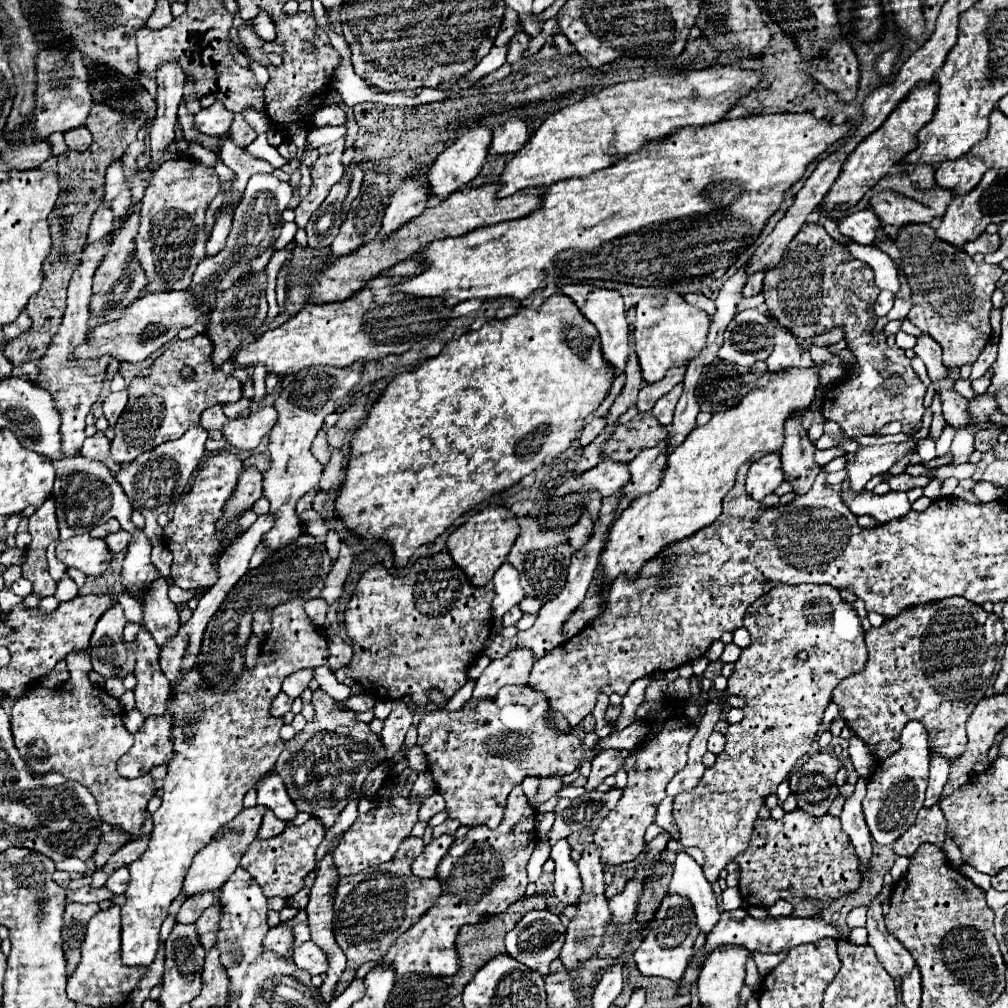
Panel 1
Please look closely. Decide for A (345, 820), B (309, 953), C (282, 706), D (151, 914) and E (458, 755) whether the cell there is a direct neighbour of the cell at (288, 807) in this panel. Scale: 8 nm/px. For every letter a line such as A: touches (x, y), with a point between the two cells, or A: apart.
A: apart
B: apart
C: apart
D: touches (263, 776)
E: apart

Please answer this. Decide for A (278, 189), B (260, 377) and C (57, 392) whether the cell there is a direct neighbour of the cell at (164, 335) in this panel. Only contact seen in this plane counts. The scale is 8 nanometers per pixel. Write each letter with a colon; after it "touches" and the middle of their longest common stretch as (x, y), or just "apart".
A: touches (198, 300)
B: apart
C: touches (91, 358)

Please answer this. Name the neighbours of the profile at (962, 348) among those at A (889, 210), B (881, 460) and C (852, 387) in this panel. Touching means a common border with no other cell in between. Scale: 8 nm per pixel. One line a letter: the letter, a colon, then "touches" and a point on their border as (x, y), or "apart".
A: touches (915, 223)
B: apart
C: apart

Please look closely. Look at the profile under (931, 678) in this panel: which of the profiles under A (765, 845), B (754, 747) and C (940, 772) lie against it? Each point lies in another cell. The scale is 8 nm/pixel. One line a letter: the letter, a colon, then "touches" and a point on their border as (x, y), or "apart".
A: apart
B: touches (858, 671)
C: touches (942, 756)

